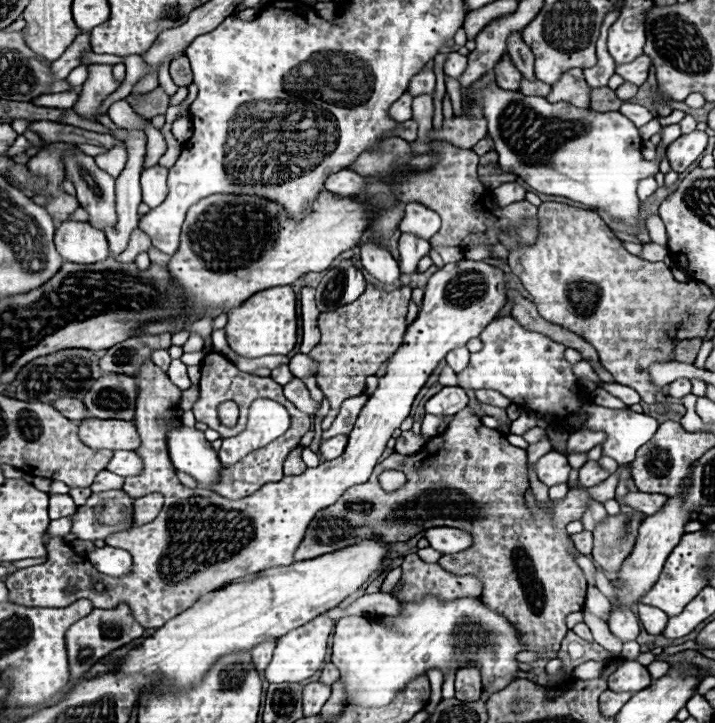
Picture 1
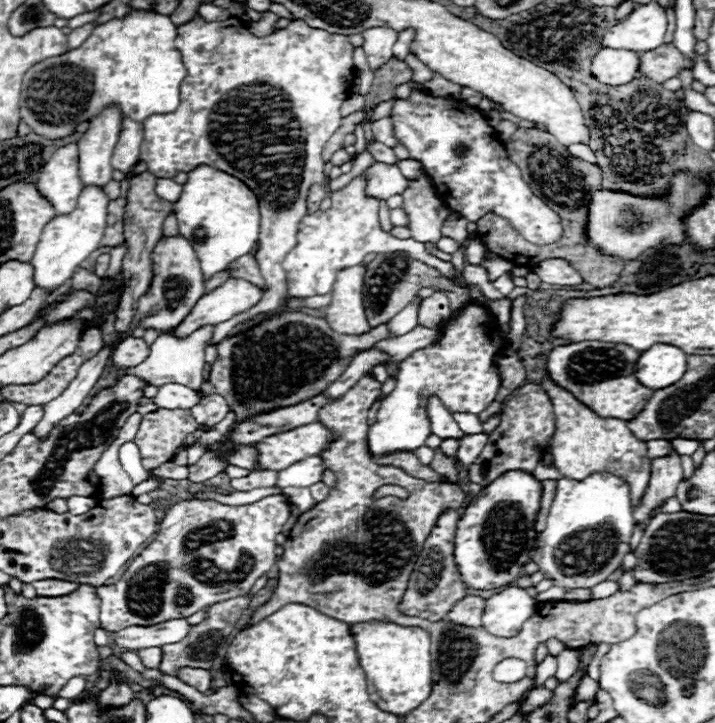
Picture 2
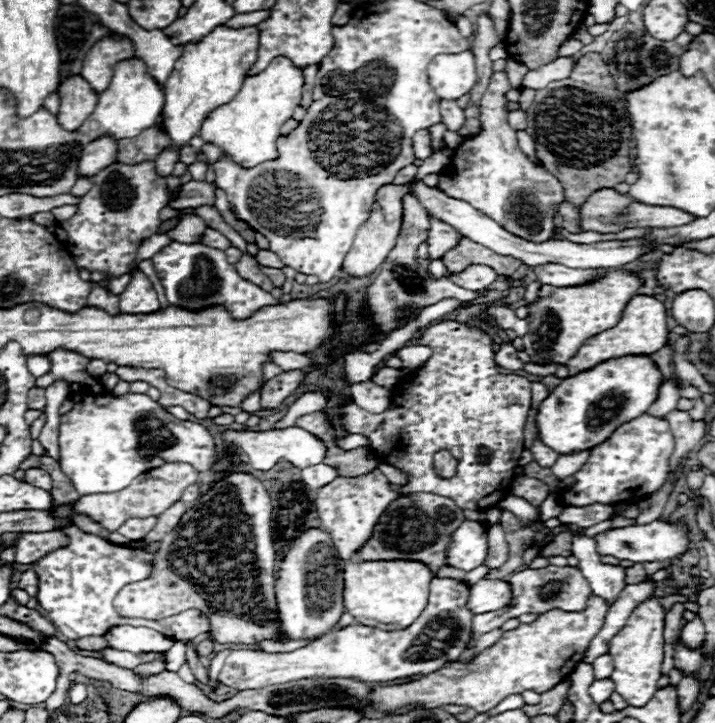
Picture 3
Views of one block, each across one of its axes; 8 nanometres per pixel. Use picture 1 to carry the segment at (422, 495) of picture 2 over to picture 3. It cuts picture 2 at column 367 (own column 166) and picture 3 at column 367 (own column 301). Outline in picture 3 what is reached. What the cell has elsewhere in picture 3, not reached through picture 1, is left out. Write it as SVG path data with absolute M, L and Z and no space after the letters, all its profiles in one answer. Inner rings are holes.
M376 468L366 476L358 478L336 478L330 484L322 486L316 496L316 512L320 516L322 528L330 534L338 556L348 562L356 562L356 552L364 548L364 544L370 540L374 526L378 524L380 516L398 498L392 484L386 480L386 476Z

